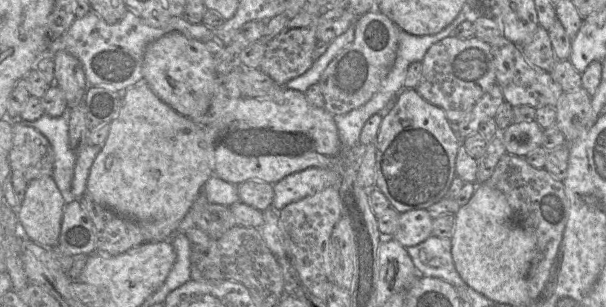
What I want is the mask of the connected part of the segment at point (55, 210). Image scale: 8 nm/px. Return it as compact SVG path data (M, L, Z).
M52 176L29 181L25 198L16 210L26 237L44 248L57 245L65 204Z

